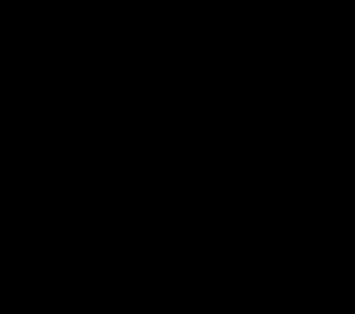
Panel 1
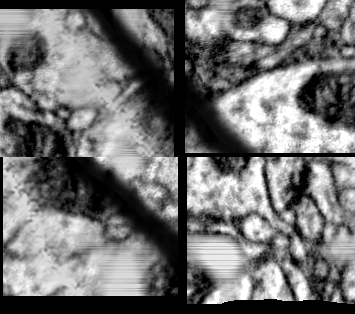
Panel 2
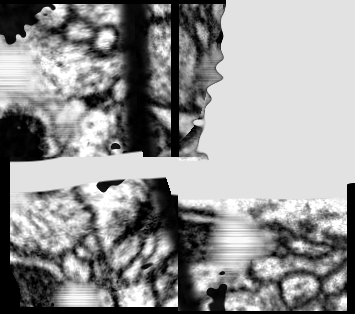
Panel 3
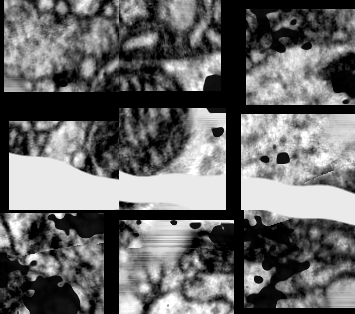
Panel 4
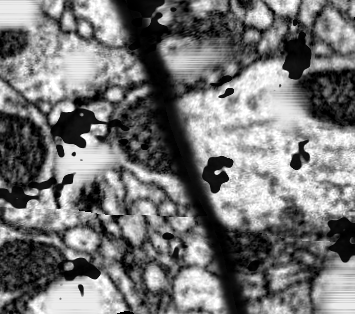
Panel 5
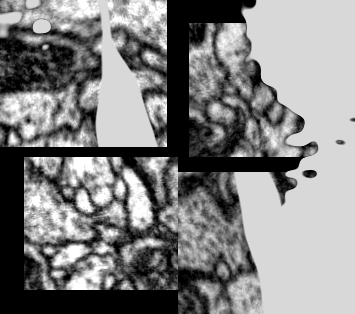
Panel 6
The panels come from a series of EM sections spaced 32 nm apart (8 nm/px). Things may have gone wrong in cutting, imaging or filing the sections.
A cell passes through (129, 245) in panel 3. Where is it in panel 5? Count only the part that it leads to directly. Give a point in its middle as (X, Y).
(135, 228)

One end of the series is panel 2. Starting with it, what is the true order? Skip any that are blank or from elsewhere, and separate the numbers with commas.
2, 5, 4, 3, 6

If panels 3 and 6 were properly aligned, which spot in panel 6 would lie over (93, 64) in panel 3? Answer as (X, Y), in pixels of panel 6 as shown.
(80, 216)

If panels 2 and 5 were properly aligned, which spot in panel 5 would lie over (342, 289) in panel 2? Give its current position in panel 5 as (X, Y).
(177, 298)

